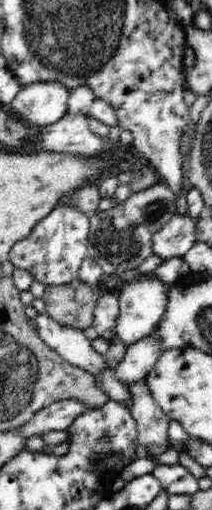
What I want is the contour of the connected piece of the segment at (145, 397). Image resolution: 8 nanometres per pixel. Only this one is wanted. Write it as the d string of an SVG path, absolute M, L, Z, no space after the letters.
M146 379L129 383L129 398L131 398L131 416L137 423L139 437L138 445L145 447L155 455L165 453L168 449L168 427L170 420L162 408L152 397Z

